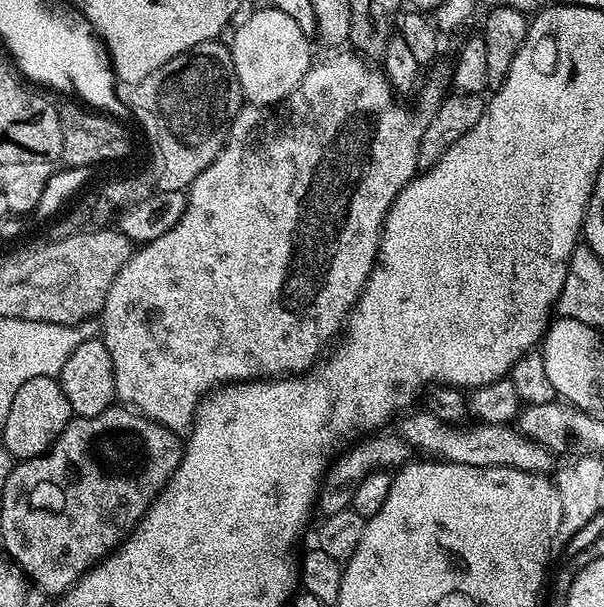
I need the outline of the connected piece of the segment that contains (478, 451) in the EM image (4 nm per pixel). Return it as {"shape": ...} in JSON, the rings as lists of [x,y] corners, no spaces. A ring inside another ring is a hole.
{"shape":[[[428,409],[410,410],[400,416],[400,435],[409,442],[414,452],[426,451],[426,456],[436,457],[446,463],[475,465],[476,467],[506,467],[523,473],[544,475],[554,470],[554,452],[527,438],[516,426],[508,423],[470,422],[468,425],[439,421]]]}

